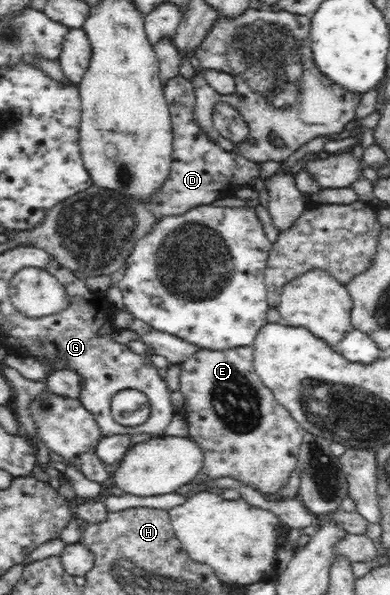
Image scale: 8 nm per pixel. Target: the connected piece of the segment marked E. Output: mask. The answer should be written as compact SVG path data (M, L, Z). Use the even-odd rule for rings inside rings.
M240 346L227 350L201 348L181 364L179 389L183 393L182 414L189 425L188 437L199 445L203 452L203 472L208 482L232 478L264 495L280 491L288 483L295 469L298 451L305 429L278 403L270 388L263 384L255 372L253 348Z

